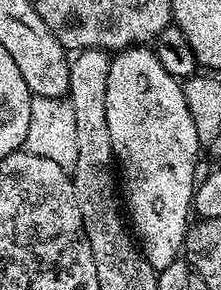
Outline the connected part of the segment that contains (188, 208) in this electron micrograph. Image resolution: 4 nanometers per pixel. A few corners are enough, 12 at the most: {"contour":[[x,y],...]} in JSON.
{"contour":[[118,50],[105,87],[129,225],[183,252],[201,154],[180,78]]}

